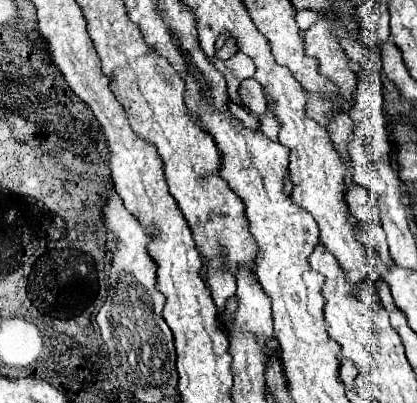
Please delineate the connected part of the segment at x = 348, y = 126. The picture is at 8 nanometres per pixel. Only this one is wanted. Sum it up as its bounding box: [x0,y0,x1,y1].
[329,112,353,158]

